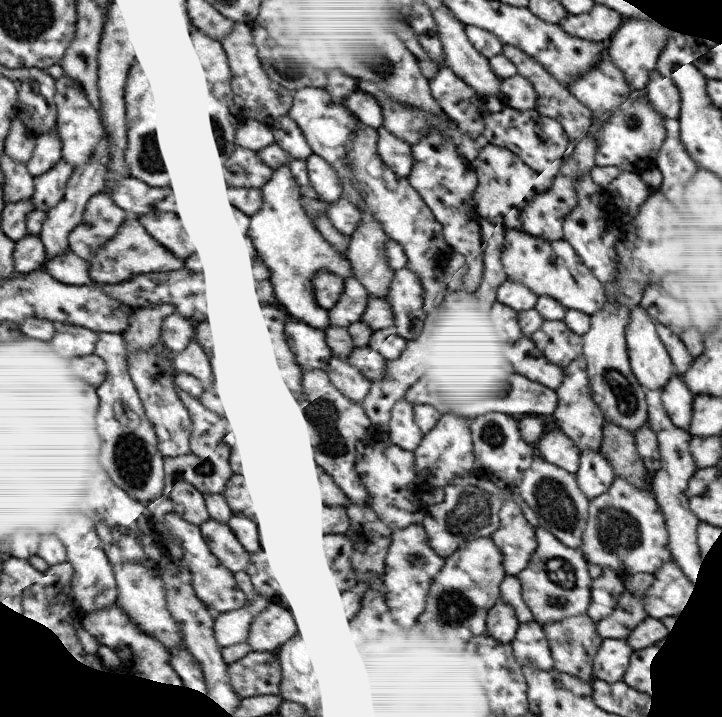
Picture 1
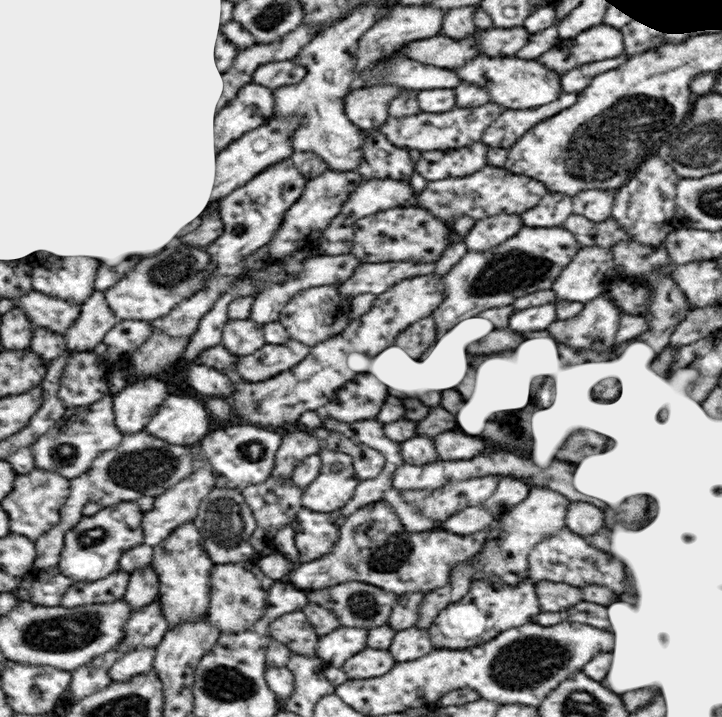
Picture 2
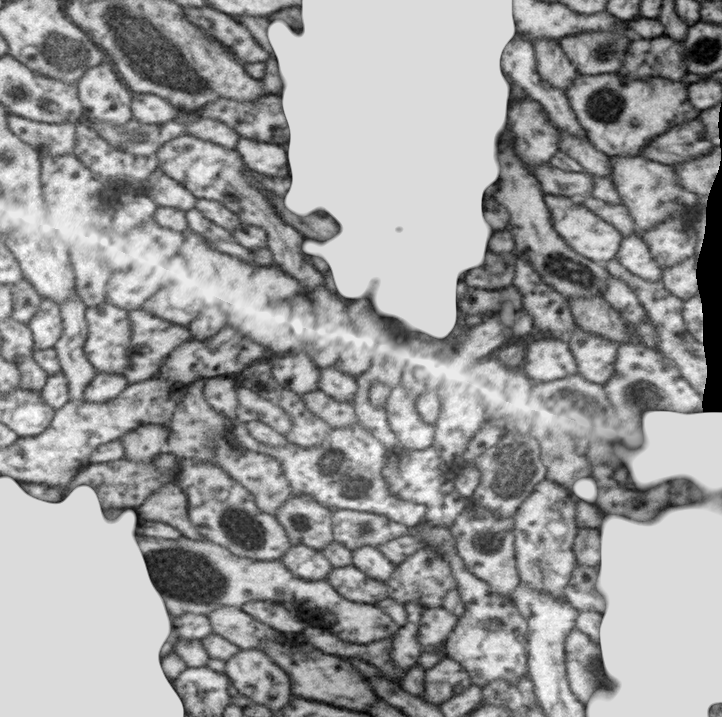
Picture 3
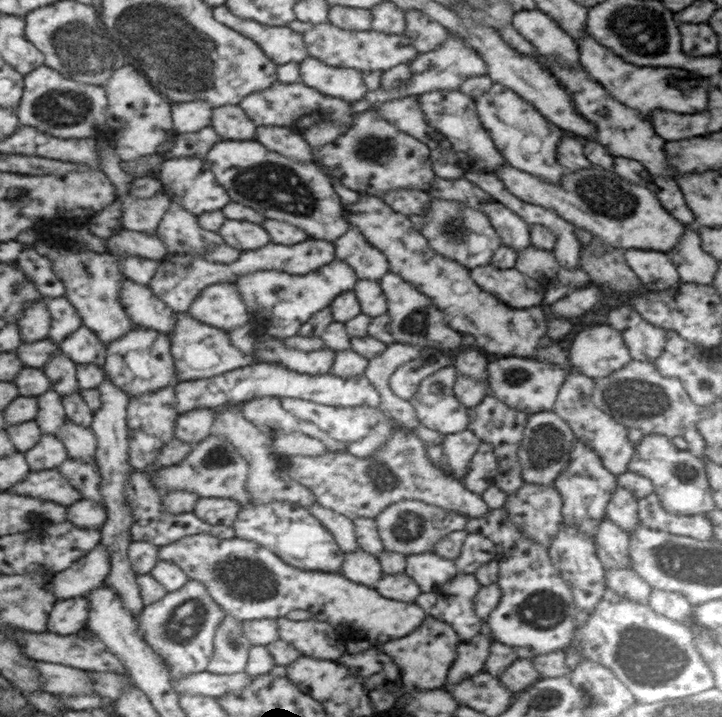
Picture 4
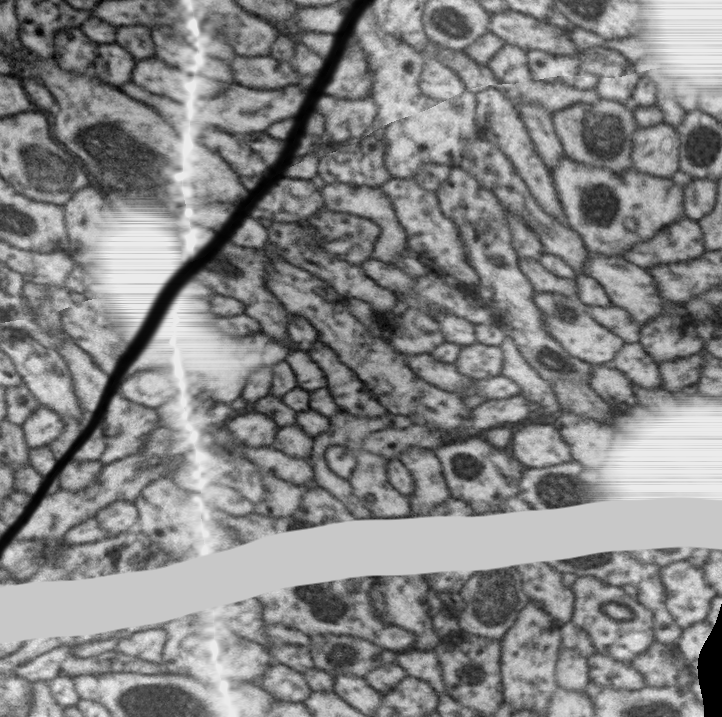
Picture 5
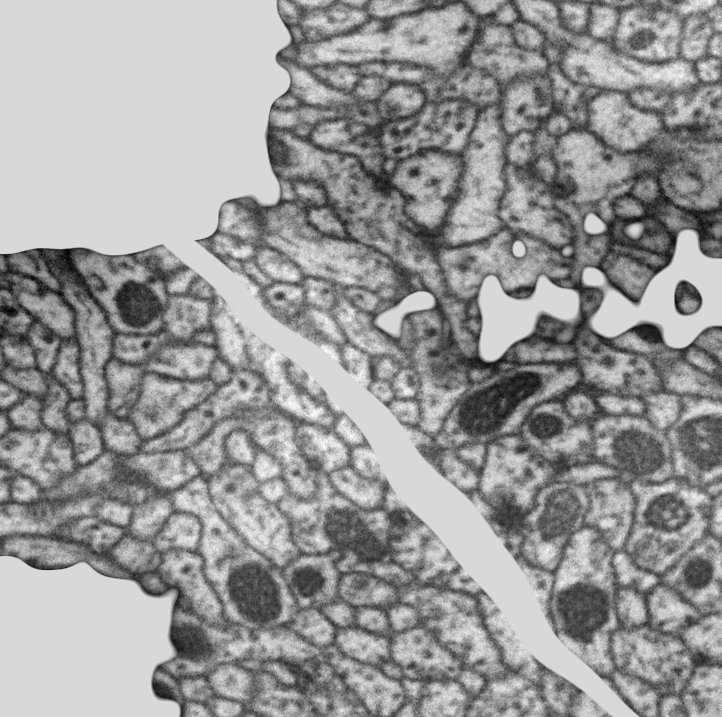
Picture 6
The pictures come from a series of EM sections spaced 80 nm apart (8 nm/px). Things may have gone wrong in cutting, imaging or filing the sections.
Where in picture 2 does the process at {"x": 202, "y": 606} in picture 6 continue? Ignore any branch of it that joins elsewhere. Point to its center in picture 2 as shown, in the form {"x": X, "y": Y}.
{"x": 553, "y": 597}

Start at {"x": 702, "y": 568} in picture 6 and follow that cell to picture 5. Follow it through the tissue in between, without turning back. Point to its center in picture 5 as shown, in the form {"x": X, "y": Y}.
{"x": 662, "y": 666}

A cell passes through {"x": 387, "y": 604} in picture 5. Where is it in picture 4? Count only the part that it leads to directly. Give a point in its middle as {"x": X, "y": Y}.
{"x": 458, "y": 450}

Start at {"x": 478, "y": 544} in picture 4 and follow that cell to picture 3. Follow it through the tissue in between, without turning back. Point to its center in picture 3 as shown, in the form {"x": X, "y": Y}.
{"x": 426, "y": 578}

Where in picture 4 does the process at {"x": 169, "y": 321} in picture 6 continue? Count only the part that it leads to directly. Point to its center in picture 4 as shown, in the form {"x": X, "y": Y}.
{"x": 180, "y": 230}

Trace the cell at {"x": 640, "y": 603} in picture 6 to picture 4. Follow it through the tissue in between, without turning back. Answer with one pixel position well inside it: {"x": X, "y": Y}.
{"x": 622, "y": 509}

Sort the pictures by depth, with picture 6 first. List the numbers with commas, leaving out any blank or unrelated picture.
6, 1, 3, 5, 2, 4

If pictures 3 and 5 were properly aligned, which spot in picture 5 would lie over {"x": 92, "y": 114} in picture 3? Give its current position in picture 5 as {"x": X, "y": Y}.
{"x": 82, "y": 242}

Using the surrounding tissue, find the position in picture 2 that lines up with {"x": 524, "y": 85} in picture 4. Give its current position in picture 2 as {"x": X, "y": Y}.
{"x": 261, "y": 158}

